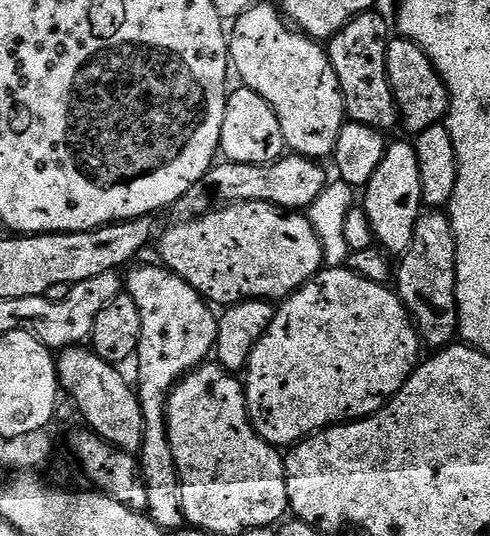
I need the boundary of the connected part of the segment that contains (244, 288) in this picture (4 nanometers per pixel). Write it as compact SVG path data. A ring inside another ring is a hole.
M231 203L211 209L206 215L177 221L174 227L164 231L165 228L155 243L161 254L160 262L213 305L232 305L248 299L284 301L322 270L325 262L320 240L308 218L301 213L272 207L269 203Z

